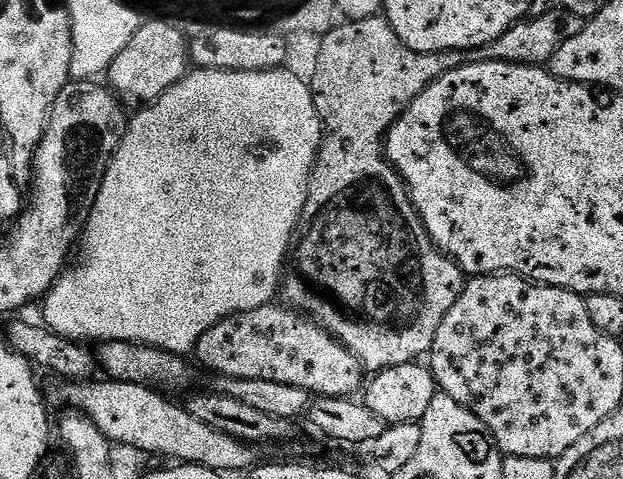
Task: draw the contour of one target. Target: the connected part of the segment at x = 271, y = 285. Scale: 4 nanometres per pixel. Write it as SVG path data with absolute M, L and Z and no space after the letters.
M205 67L192 69L189 70L182 81L178 81L169 91L162 93L162 97L158 97L150 104L141 106L139 110L129 118L128 130L125 131L122 141L118 145L118 149L106 169L106 177L102 181L100 192L92 206L92 212L90 213L88 222L84 225L82 246L79 248L79 251L81 250L80 268L78 268L77 271L71 271L71 269L65 270L60 278L56 280L56 284L50 288L48 294L44 296L42 300L42 306L44 306L44 319L42 318L43 326L53 331L55 335L60 335L63 339L73 340L81 345L142 343L145 347L157 347L159 351L168 351L171 355L184 357L189 353L195 352L196 342L202 337L202 333L206 333L216 323L221 323L222 320L228 319L238 313L250 313L259 307L269 306L269 304L275 300L272 299L275 295L277 298L278 292L282 287L282 272L286 266L288 244L292 241L292 235L296 232L296 226L300 220L300 214L306 205L308 182L310 181L312 170L316 164L316 154L320 152L320 142L324 140L324 127L320 124L318 109L314 105L311 86L309 86L305 80L303 83L294 72L288 70L289 69L277 69L275 71L219 71L218 69L206 69Z

